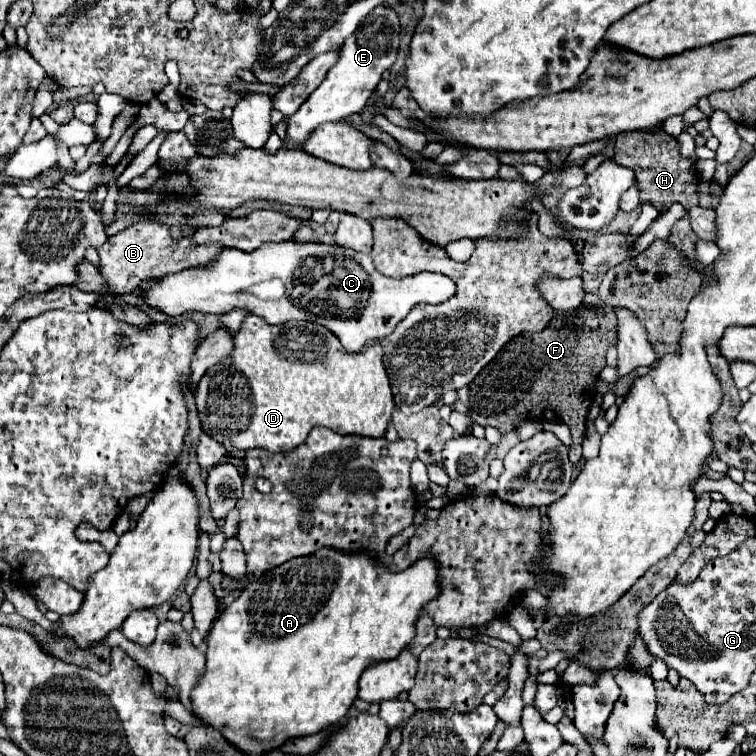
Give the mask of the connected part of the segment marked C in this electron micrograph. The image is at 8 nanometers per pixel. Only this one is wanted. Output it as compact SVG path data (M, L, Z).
M293 241L285 243L263 243L255 251L223 249L223 253L209 265L187 269L177 275L167 275L155 287L143 293L145 303L167 313L169 317L179 317L191 311L201 313L227 313L231 309L245 309L253 315L261 315L267 323L279 325L285 321L313 321L333 331L347 351L359 351L359 347L369 339L387 337L395 331L397 323L407 317L407 313L419 303L443 303L455 295L455 283L441 273L421 272L405 279L389 279L379 275L373 267L369 255L357 251L347 251L335 243L305 243L297 245Z

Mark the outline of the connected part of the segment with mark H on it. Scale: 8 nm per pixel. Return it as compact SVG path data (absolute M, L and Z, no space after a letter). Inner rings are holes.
M631 131L617 135L613 161L635 171L637 183L641 187L641 203L651 201L655 207L659 207L659 211L675 201L681 203L685 209L697 205L695 165L681 157L675 137L667 135L665 131L659 131L655 135L649 131Z

